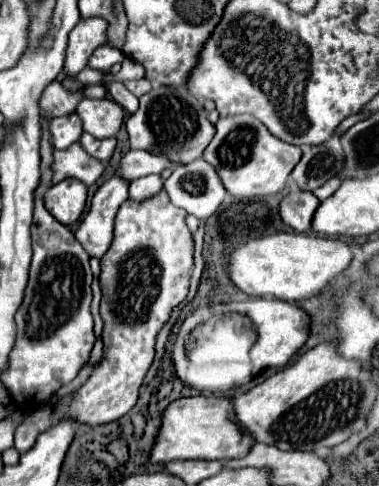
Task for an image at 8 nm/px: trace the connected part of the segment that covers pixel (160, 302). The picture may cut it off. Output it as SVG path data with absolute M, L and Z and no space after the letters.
M160 191L144 203L122 203L116 215L114 243L100 261L104 357L92 369L86 383L60 401L58 409L52 413L54 421L72 419L96 427L124 417L136 405L140 385L154 361L156 335L170 319L172 309L188 295L194 265L192 253L194 241L186 227L186 213L174 207L168 195Z

